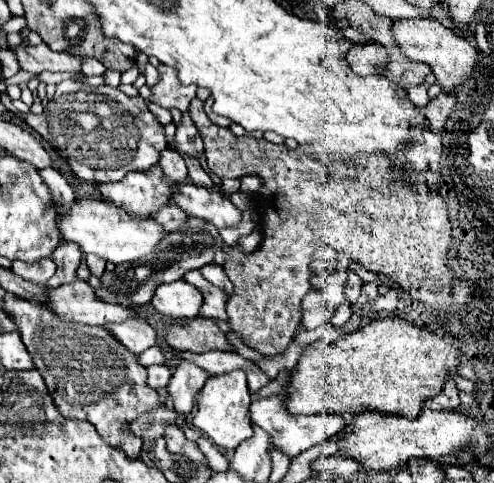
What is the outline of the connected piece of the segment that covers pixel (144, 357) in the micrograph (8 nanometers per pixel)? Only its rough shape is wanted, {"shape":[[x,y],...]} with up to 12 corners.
{"shape":[[160,347],[138,353],[140,365],[148,367],[154,363],[162,365],[166,355],[162,355]]}

